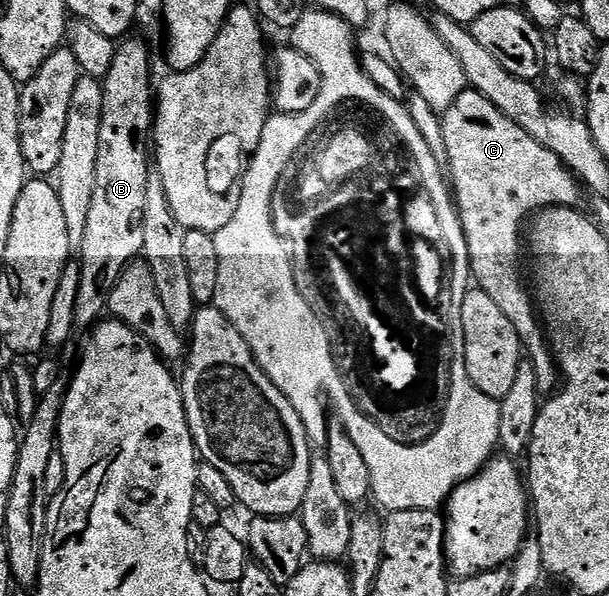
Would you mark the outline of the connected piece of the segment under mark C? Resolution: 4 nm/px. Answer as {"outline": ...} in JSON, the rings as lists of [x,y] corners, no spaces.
{"outline":[[[473,90],[462,92],[456,98],[456,102],[452,102],[452,106],[445,108],[441,118],[445,159],[450,160],[448,180],[452,185],[453,201],[458,210],[460,236],[461,239],[466,239],[464,252],[468,257],[469,271],[471,273],[474,271],[474,276],[478,279],[477,287],[486,292],[488,298],[492,298],[492,302],[500,306],[500,310],[504,310],[504,318],[508,318],[508,322],[512,322],[512,326],[523,341],[528,342],[529,351],[530,348],[534,351],[532,359],[537,368],[539,381],[543,385],[550,384],[554,379],[556,381],[559,379],[560,372],[552,359],[551,349],[542,348],[542,340],[538,337],[540,324],[536,319],[536,304],[527,285],[526,288],[522,285],[522,272],[518,269],[518,247],[521,244],[523,247],[524,225],[531,214],[544,208],[574,206],[579,203],[577,200],[580,181],[560,158],[556,158],[556,154],[552,154],[552,150],[540,146],[540,142],[536,142],[536,138],[532,138],[528,130],[512,122],[512,118],[508,118],[500,110],[496,110],[496,106],[492,106],[492,102],[484,98],[484,94]]]}

